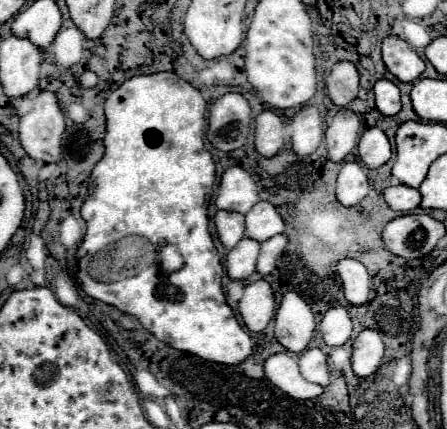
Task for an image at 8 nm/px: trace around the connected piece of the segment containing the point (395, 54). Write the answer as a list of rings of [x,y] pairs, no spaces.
[[[387,36],[383,40],[383,62],[399,82],[415,82],[425,70],[421,56],[399,36]]]

